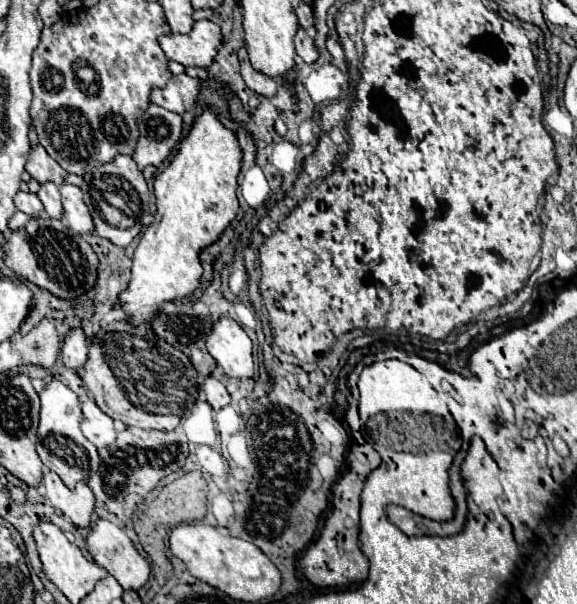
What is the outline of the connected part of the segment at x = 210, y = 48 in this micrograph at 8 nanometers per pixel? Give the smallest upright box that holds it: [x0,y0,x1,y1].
[159,19,221,67]

